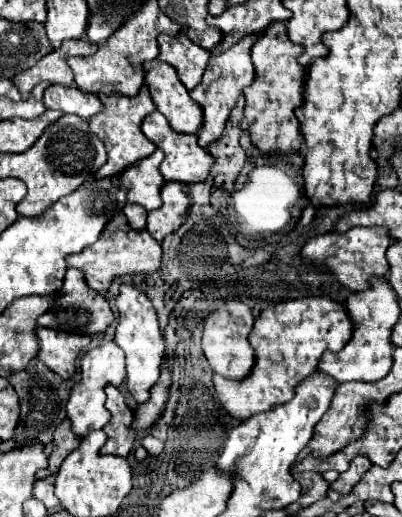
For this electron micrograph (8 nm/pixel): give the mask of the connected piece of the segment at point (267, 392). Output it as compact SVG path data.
M326 295L300 297L278 303L272 309L264 309L250 333L250 343L256 351L252 375L244 381L230 381L214 375L214 387L220 403L232 417L240 421L250 419L256 413L270 411L270 407L288 403L294 397L294 389L300 385L300 381L316 371L320 355L326 349L340 351L352 337L352 331L354 323L348 315L348 309Z

